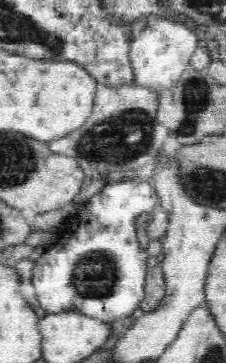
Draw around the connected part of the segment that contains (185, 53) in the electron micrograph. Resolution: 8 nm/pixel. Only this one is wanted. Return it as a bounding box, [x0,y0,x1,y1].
[129,16,198,93]

